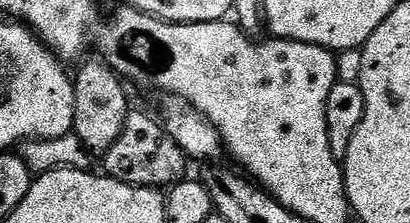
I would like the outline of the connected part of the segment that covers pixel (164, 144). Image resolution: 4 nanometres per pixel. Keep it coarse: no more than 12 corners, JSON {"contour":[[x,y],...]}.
{"contour":[[138,109],[101,170],[134,187],[187,178],[188,156]]}

